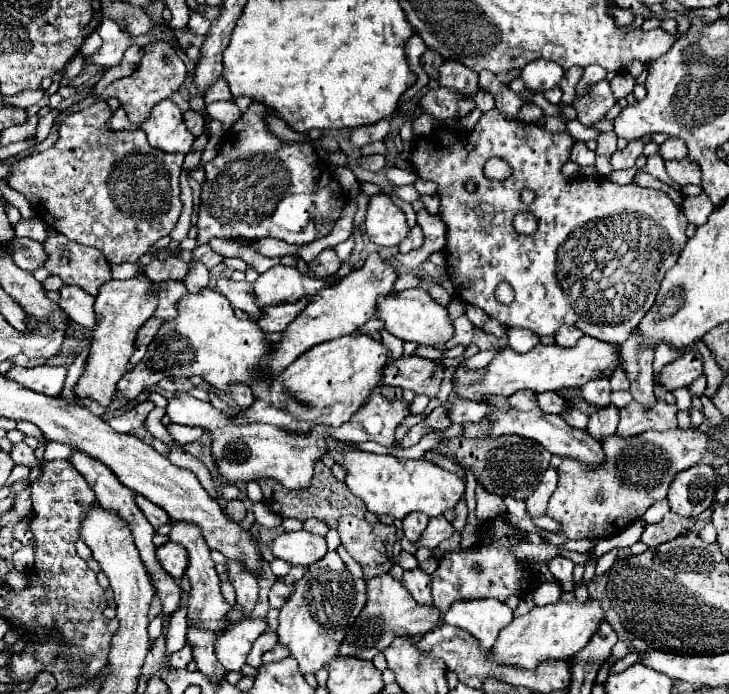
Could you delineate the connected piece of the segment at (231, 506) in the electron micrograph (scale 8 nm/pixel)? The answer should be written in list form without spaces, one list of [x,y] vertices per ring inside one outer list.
[[[228,501],[228,505],[226,505],[226,515],[228,515],[232,521],[240,521],[240,519],[244,519],[246,511],[244,511],[242,501]]]

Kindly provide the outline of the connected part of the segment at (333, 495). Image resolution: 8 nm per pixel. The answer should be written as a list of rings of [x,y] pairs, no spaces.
[[[320,461],[320,465],[316,463],[314,467],[314,477],[312,477],[312,483],[308,489],[298,489],[298,491],[290,491],[286,489],[280,481],[276,479],[260,479],[258,481],[260,487],[262,487],[262,493],[264,493],[264,505],[280,515],[280,517],[296,517],[300,521],[308,519],[308,517],[318,517],[320,521],[324,521],[330,529],[336,529],[336,523],[342,515],[356,515],[356,517],[364,517],[366,515],[366,505],[360,497],[354,497],[346,483],[344,481],[338,481],[330,469]]]

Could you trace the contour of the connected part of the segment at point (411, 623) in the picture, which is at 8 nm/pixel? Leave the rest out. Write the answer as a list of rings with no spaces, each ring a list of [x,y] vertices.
[[[388,573],[376,575],[366,581],[368,585],[368,603],[364,611],[360,613],[360,619],[356,619],[354,627],[344,637],[344,643],[338,649],[338,657],[358,657],[364,661],[372,661],[374,655],[384,651],[396,635],[424,635],[432,629],[436,629],[436,621],[440,619],[440,611],[436,607],[420,607],[410,591],[402,585],[402,581],[394,579]]]

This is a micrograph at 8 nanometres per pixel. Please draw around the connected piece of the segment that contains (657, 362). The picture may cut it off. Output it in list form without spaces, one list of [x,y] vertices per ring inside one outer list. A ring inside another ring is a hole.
[[[660,342],[656,347],[656,351],[654,354],[653,360],[654,376],[655,377],[658,376],[658,374],[665,365],[671,363],[672,361],[675,361],[682,355],[684,355],[684,353],[682,353],[681,351],[679,351],[679,353],[674,353],[674,350],[672,348],[670,348],[668,345],[664,345],[663,342]]]

